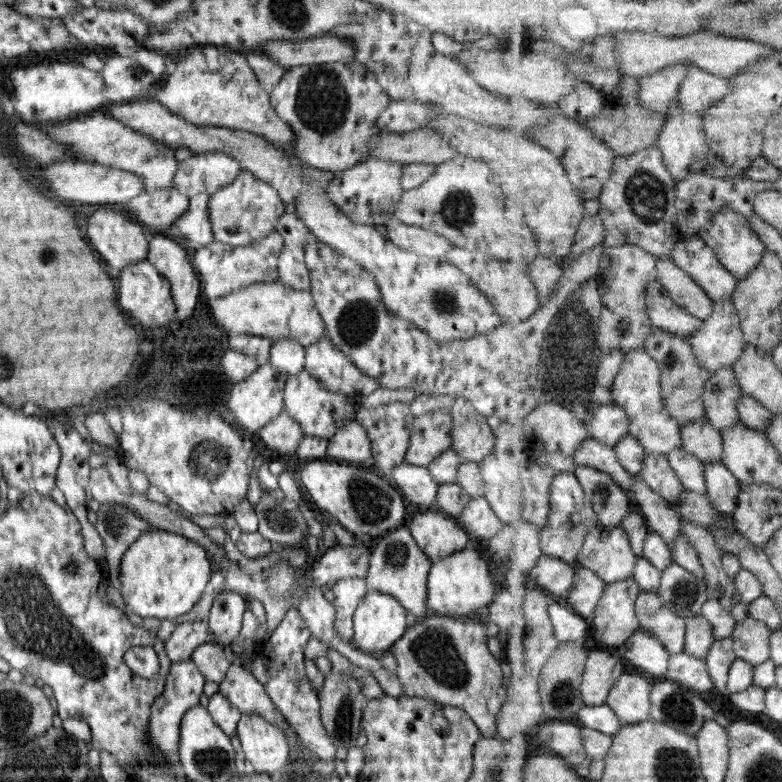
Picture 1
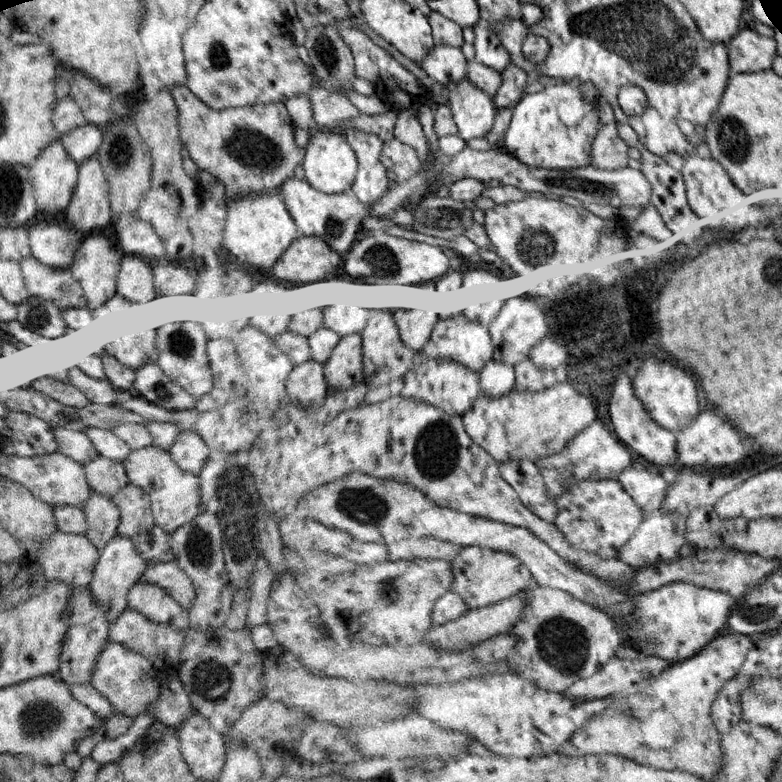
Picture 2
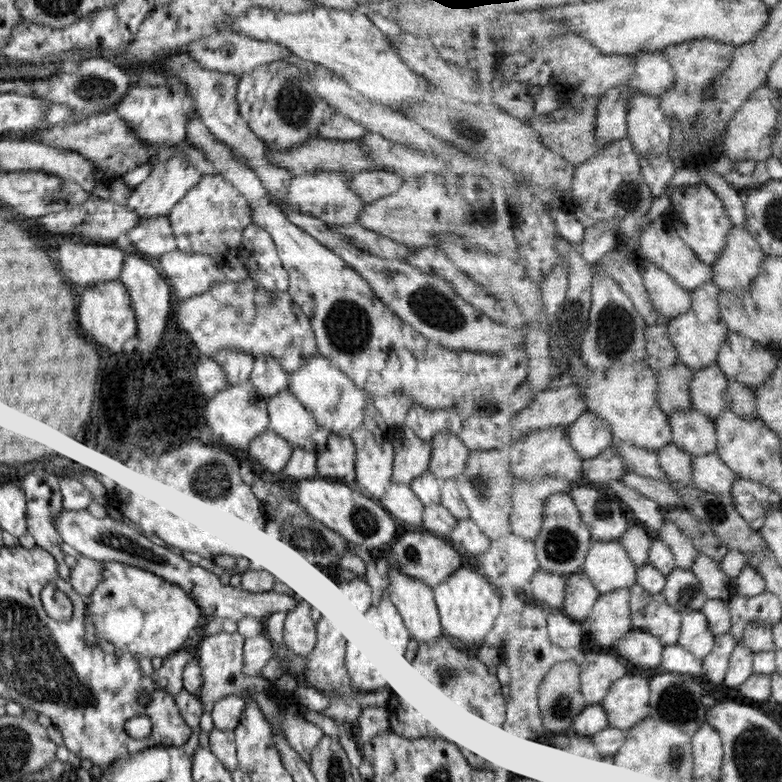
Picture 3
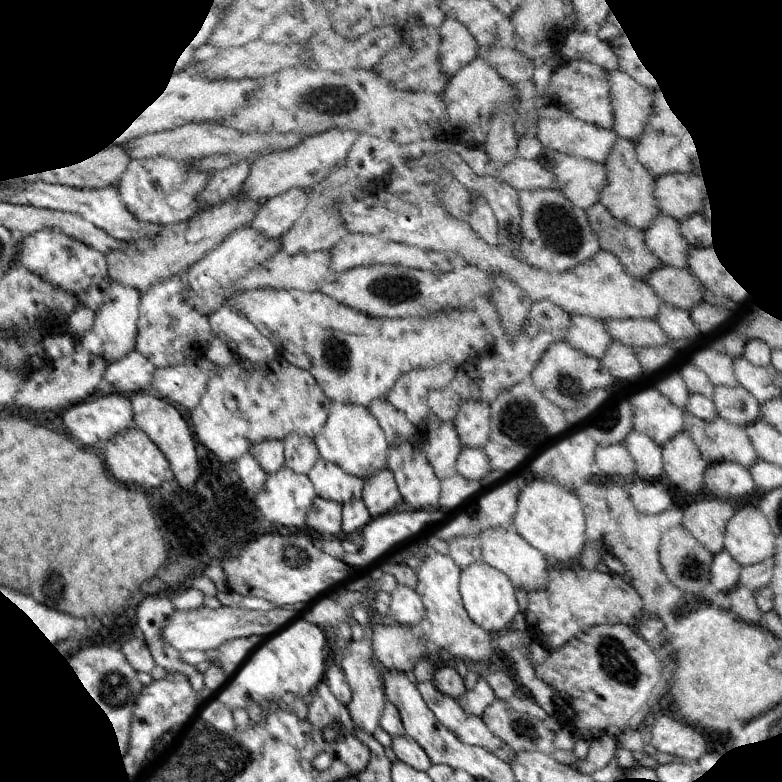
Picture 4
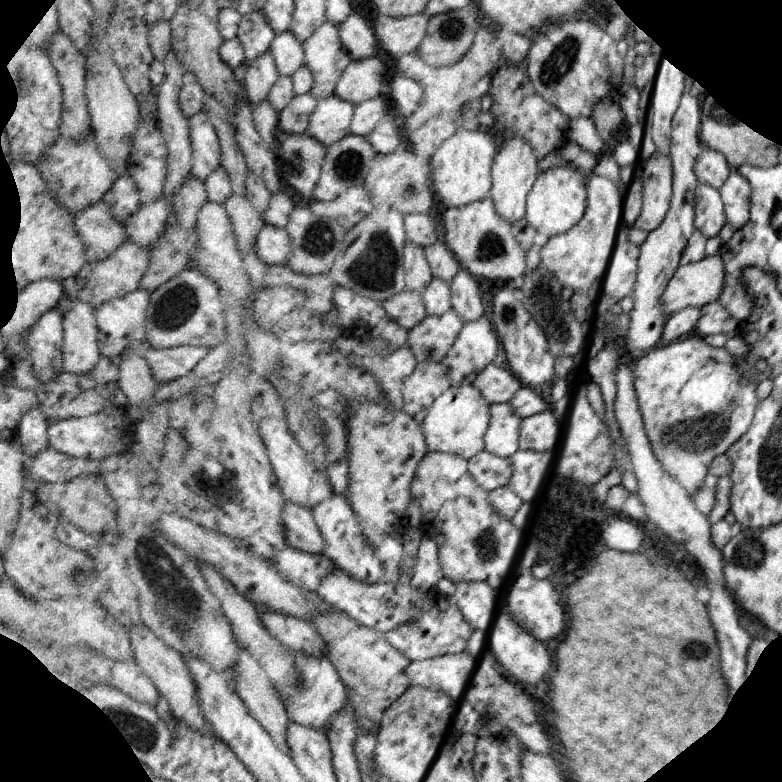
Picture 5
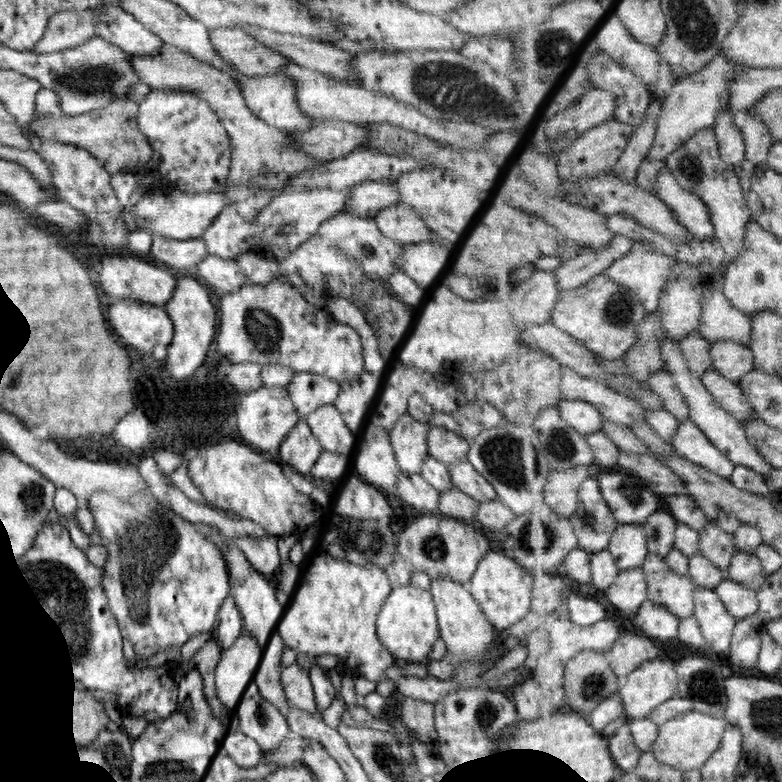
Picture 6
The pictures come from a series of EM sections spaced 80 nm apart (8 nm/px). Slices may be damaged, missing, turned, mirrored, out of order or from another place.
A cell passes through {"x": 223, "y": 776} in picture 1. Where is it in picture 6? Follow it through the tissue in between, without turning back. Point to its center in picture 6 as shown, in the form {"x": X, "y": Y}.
{"x": 245, "y": 752}

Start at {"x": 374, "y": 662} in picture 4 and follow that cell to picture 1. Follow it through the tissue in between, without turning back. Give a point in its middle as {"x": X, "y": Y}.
{"x": 225, "y": 619}

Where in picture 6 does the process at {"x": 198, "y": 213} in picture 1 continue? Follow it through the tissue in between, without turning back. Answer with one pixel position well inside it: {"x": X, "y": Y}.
{"x": 179, "y": 256}

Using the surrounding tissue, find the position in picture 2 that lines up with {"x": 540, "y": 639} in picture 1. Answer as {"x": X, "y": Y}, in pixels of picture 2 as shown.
{"x": 163, "y": 212}

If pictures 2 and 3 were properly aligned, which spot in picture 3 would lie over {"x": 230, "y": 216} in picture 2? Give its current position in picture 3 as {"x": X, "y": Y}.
{"x": 481, "y": 624}

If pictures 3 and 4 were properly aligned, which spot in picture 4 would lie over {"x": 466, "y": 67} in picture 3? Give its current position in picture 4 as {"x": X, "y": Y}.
{"x": 310, "y": 41}

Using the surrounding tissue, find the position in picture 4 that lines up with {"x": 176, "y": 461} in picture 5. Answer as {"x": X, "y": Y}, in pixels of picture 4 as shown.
{"x": 410, "y": 163}

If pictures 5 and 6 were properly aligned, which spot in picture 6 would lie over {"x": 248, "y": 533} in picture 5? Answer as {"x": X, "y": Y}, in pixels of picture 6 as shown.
{"x": 448, "y": 188}

